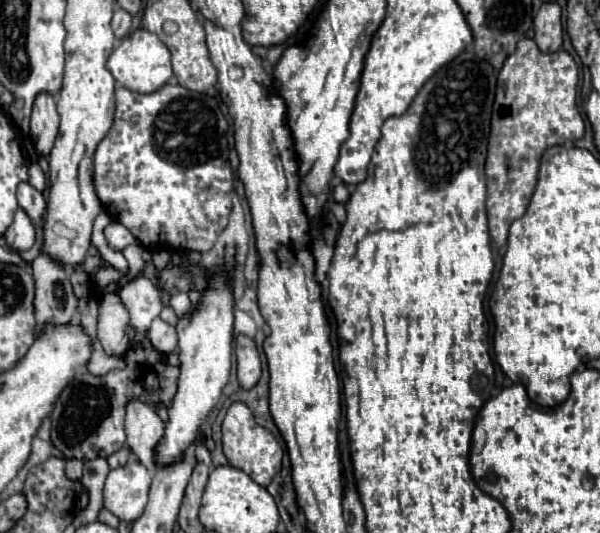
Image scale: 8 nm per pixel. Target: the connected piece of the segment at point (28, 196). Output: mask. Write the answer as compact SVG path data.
M23 182L17 188L17 202L19 202L19 208L25 210L25 214L33 222L33 226L43 224L45 210L47 210L47 200L41 192L37 192L31 184Z

